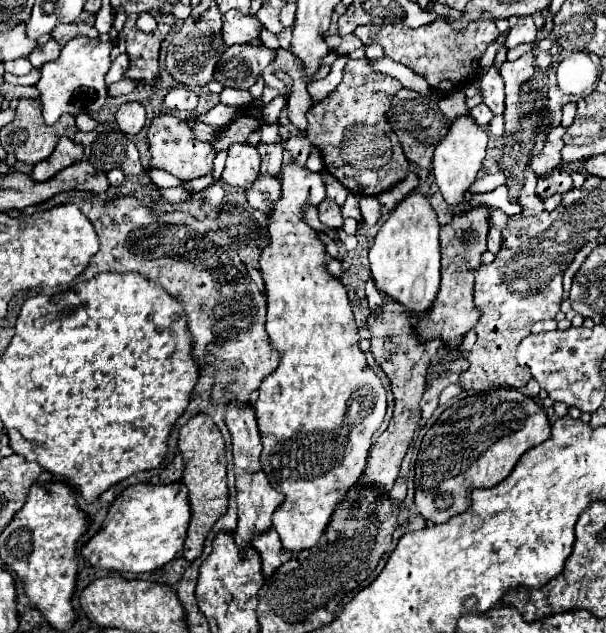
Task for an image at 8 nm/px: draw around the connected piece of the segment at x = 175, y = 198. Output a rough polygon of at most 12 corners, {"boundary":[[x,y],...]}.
{"boundary":[[159,188],[161,196],[175,204],[187,200],[187,192],[181,188]]}

